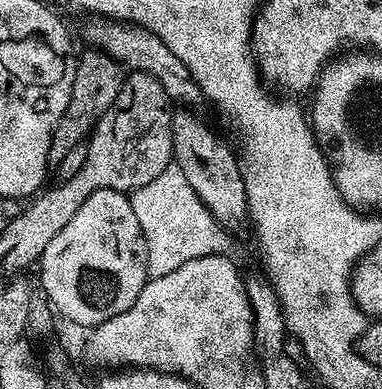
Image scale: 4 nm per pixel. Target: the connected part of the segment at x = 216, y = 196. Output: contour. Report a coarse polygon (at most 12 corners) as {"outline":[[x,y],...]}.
{"outline":[[192,111],[171,116],[173,160],[221,227],[246,223],[241,161]]}

